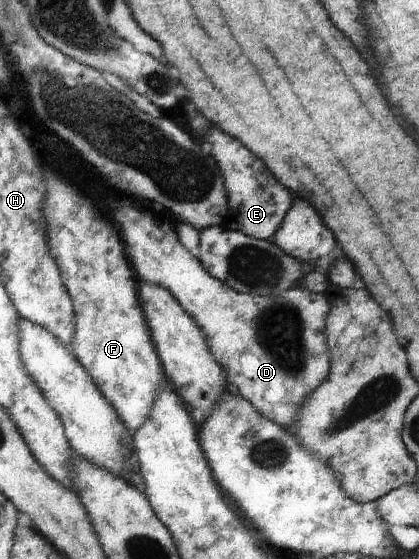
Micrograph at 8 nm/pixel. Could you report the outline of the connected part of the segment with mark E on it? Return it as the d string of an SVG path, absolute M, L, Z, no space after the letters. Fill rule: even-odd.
M211 125L205 135L197 136L197 139L211 145L209 155L216 161L223 178L228 209L223 225L256 240L269 241L292 204L292 193L271 177L259 157L247 151L237 139L221 133L217 127Z

